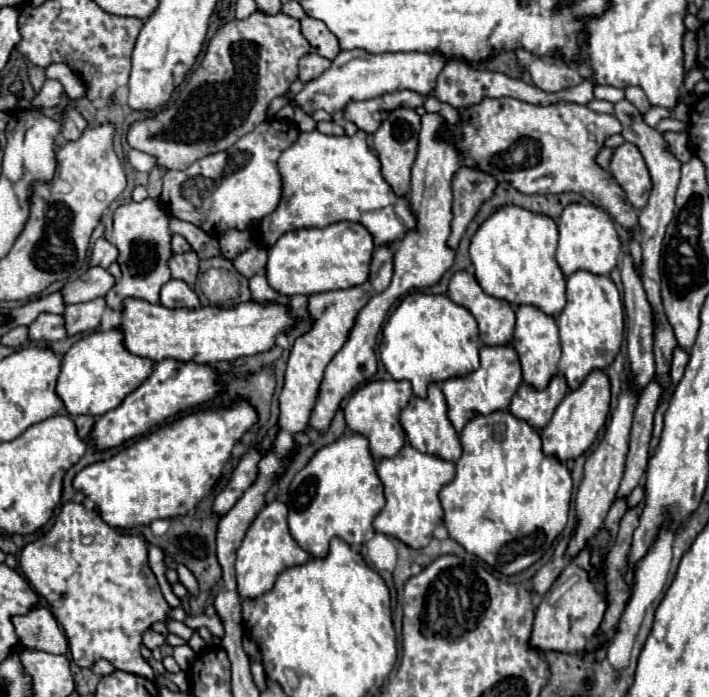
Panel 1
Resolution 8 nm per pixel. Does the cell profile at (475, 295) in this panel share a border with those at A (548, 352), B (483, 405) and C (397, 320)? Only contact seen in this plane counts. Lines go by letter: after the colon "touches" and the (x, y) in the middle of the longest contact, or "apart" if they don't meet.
A: touches (514, 325)
B: touches (496, 344)
C: touches (469, 312)

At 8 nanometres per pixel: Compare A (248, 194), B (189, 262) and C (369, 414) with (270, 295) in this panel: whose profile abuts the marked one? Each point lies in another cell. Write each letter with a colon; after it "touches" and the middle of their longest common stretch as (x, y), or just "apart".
A: apart
B: apart
C: apart

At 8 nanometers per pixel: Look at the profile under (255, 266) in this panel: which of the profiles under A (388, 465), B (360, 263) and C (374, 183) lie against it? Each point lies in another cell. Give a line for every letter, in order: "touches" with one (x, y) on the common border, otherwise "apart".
A: apart
B: touches (267, 261)
C: touches (262, 245)

